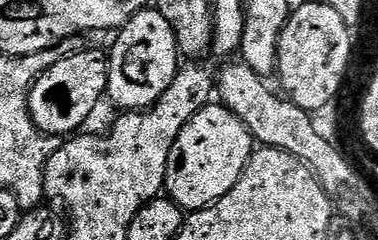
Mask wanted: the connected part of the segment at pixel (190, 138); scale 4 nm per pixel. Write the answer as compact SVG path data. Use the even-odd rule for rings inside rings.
M222 104L205 106L180 132L168 156L165 193L183 211L205 210L219 202L242 179L256 141L241 120Z

